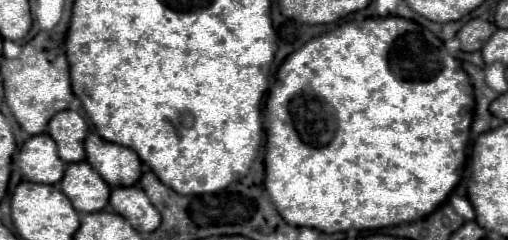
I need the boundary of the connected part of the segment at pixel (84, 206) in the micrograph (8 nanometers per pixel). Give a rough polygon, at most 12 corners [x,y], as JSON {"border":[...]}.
{"border":[[68,164],[60,190],[78,212],[104,210],[110,186],[88,166]]}

